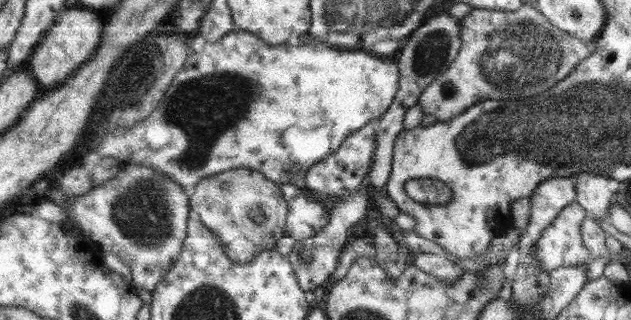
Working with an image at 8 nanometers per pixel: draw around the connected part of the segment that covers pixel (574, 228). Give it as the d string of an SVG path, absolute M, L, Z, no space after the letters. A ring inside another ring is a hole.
M574 201L562 208L551 225L536 239L537 259L549 273L560 267L586 265L589 251L581 236L581 223L588 212Z

